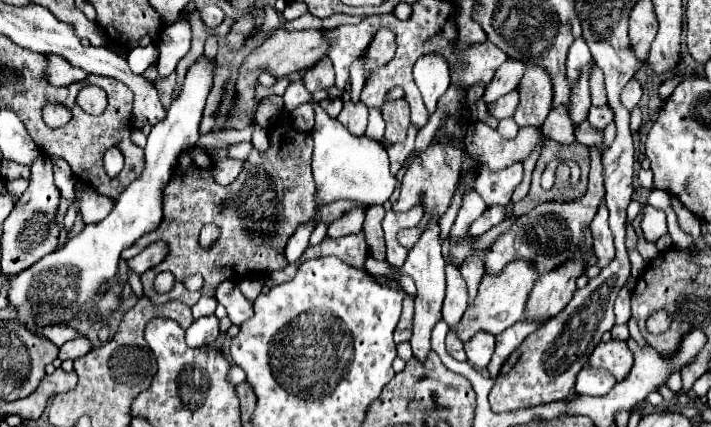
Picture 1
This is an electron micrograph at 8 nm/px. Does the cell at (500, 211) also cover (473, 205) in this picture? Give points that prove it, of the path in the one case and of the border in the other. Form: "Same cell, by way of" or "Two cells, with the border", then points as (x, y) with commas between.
Two cells, with the border (468, 235), (471, 224), (475, 220), (477, 220), (489, 206)

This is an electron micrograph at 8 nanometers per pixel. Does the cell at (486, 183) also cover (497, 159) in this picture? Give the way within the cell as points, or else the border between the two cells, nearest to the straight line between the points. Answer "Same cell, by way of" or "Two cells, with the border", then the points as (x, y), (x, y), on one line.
Two cells, with the border (479, 166), (486, 166), (490, 171), (498, 172), (504, 170), (506, 167), (511, 167), (516, 163), (523, 163)

